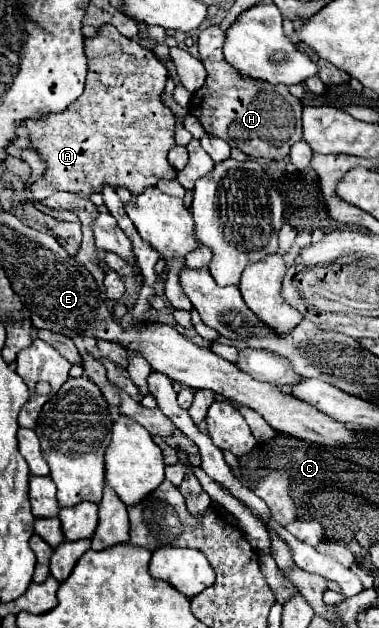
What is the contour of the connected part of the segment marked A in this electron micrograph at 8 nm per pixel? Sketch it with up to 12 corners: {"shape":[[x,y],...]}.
{"shape":[[111,24],[85,92],[23,122],[35,200],[177,176],[167,68]]}

